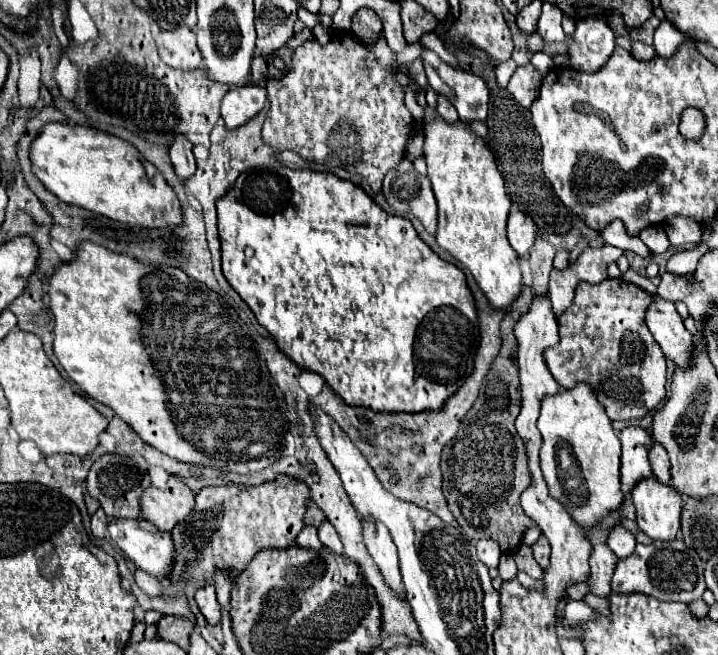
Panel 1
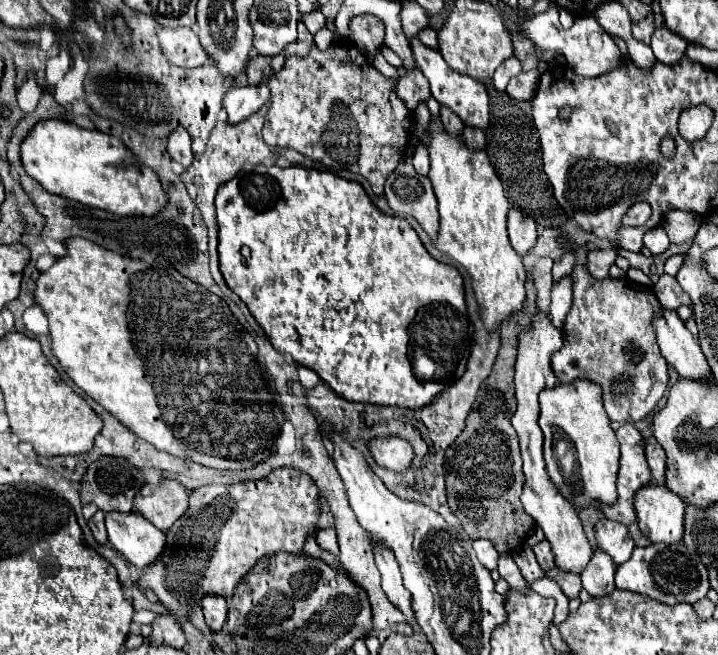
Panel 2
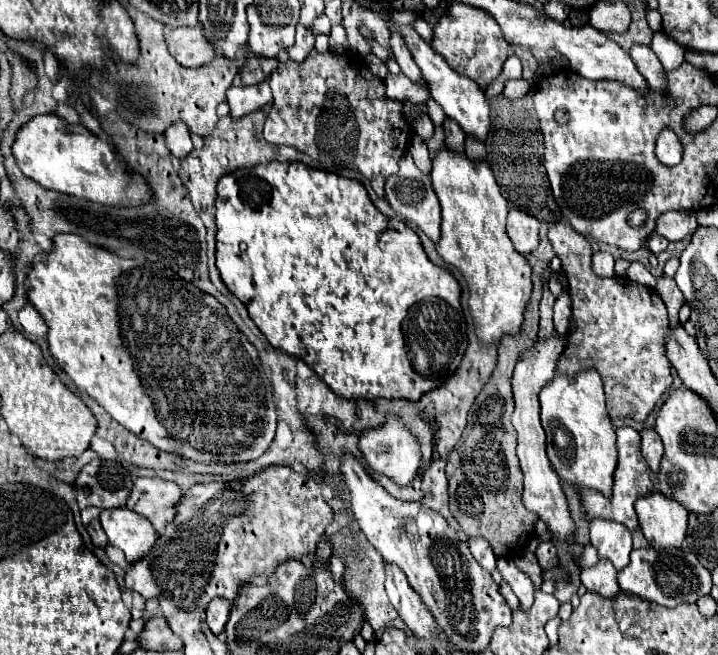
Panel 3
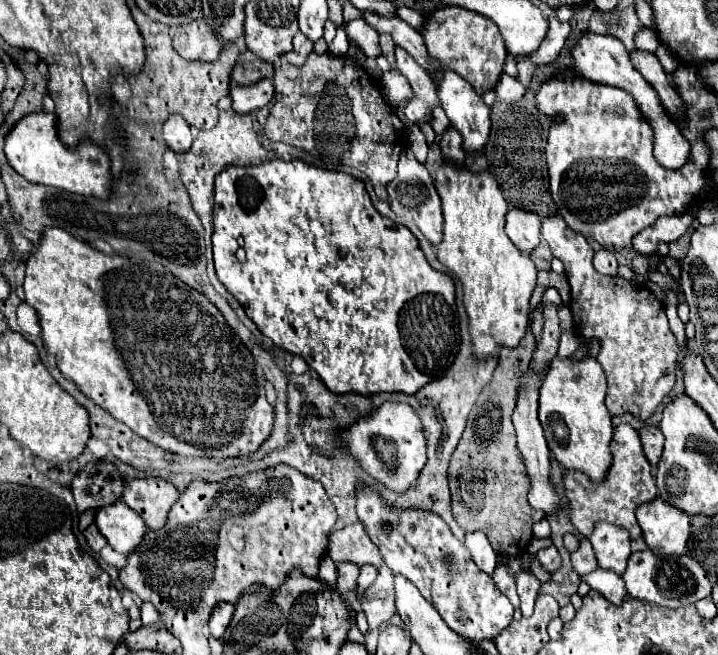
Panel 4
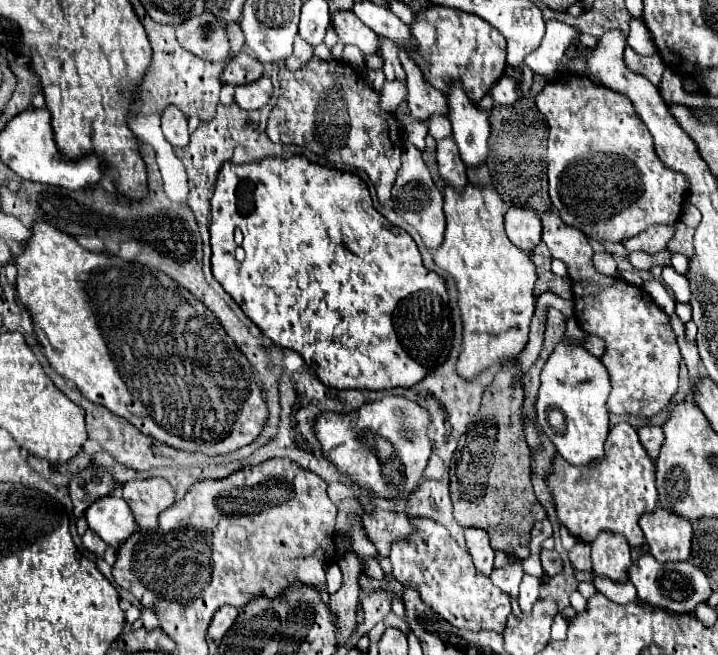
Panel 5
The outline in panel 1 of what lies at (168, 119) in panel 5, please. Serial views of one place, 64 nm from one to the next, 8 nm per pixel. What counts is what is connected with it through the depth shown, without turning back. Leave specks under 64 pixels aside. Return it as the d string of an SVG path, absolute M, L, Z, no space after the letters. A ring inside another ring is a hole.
M176 136L176 140L170 146L170 160L172 160L176 176L180 176L180 180L194 174L196 162L194 162L194 154L192 154L192 142L186 140L186 136Z

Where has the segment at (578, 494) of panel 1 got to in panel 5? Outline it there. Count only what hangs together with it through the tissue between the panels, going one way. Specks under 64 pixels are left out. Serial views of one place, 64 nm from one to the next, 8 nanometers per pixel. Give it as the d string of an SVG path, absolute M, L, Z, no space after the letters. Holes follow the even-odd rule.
M568 320L566 332L554 352L550 354L546 366L540 374L540 388L536 400L538 426L552 440L556 452L566 458L570 464L590 464L594 458L604 456L604 442L608 436L608 410L606 400L610 394L610 378L608 370L590 354L584 346L588 340L588 332L580 328L580 322Z

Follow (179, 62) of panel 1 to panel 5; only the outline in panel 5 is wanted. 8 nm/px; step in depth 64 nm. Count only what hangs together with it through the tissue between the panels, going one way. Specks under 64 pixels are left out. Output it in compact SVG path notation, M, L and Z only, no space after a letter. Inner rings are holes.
M210 12L182 22L176 28L176 38L184 50L196 54L202 60L220 62L230 56L230 40L226 28Z

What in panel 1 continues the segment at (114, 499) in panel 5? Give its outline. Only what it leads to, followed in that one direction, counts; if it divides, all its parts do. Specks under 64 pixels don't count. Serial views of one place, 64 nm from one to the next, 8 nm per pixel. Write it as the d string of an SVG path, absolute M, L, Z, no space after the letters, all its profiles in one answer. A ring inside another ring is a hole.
M112 518L108 524L110 538L118 548L142 570L160 578L170 572L174 558L170 532L160 532L152 522L144 518L120 520Z

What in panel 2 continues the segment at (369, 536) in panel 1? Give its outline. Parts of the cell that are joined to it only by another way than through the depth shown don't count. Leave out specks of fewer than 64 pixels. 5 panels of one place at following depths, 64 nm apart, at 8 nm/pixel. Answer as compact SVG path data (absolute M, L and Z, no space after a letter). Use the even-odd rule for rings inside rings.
M374 542L372 546L374 546L374 556L376 556L376 566L380 568L380 574L382 574L382 588L388 600L406 616L406 622L410 626L420 630L418 620L412 612L412 594L404 588L404 582L400 580L400 568L396 564L396 558L392 556L392 552L384 550L382 546L376 546Z

